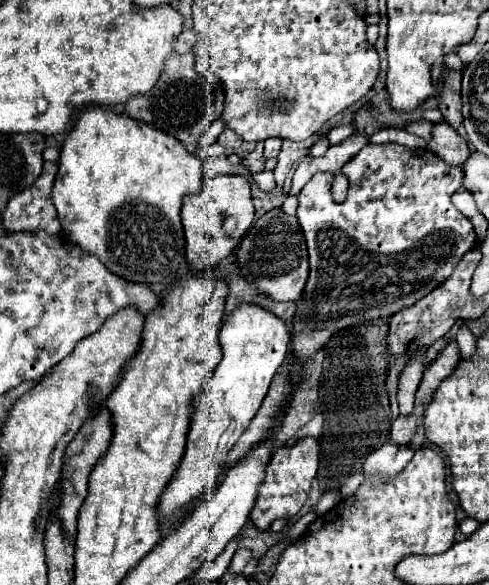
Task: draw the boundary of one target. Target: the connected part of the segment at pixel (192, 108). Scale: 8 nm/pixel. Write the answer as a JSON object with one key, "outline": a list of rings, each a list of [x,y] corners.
{"outline":[[[195,52],[171,56],[153,90],[143,94],[141,98],[131,98],[131,102],[125,104],[125,114],[129,118],[151,124],[157,130],[163,130],[165,134],[177,138],[189,152],[195,152],[201,134],[213,120],[221,116],[225,104],[225,90],[221,80],[217,76],[205,78],[203,74],[199,74],[195,62],[197,62]]]}

